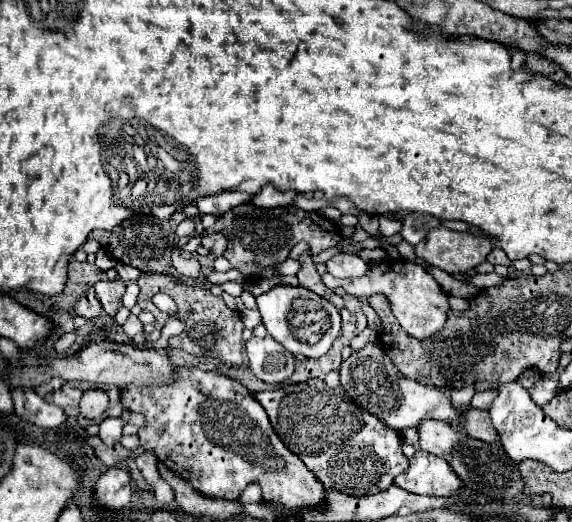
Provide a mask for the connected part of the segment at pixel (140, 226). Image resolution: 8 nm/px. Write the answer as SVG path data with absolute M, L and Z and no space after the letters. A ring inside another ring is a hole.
M180 212L172 214L168 220L160 220L160 218L148 216L148 214L136 214L136 216L130 216L130 218L122 220L110 232L94 230L92 232L92 238L96 238L104 250L108 250L116 260L120 260L124 264L130 264L130 266L134 266L134 268L138 268L142 272L166 274L166 276L180 278L180 274L174 270L174 266L170 262L170 254L172 254L174 230L176 230L178 222L184 220L184 218L186 216L180 214Z

